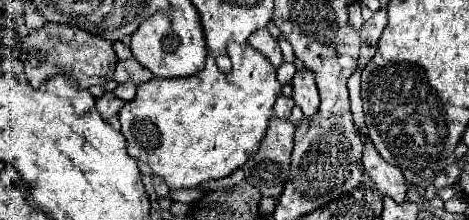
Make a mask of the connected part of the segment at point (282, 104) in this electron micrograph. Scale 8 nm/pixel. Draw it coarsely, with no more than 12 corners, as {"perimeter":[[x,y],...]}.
{"perimeter":[[277,95],[273,105],[273,113],[279,119],[289,119],[291,107],[295,101],[285,97]]}

